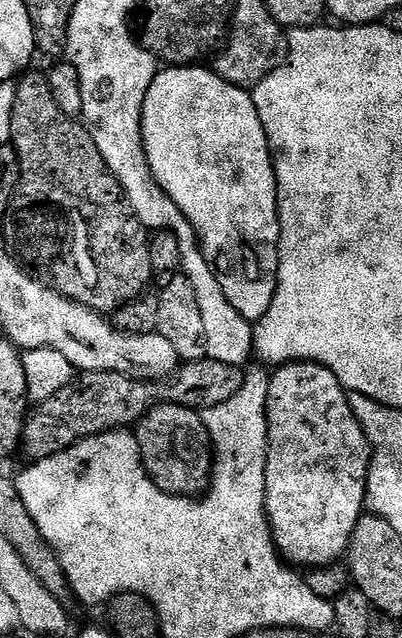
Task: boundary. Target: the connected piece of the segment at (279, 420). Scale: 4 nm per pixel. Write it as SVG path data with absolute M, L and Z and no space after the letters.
M300 361L283 363L270 374L270 388L267 389L266 395L269 455L265 459L265 512L269 518L269 527L273 531L273 541L277 545L281 558L301 569L326 567L329 563L338 562L348 552L351 533L355 533L355 525L361 520L367 507L365 493L369 480L371 448L369 439L365 436L365 430L359 425L355 413L351 413L349 397L350 392L345 390L345 386L341 384L339 377L335 377L335 373L331 373L331 369L327 369L318 363L302 363Z

